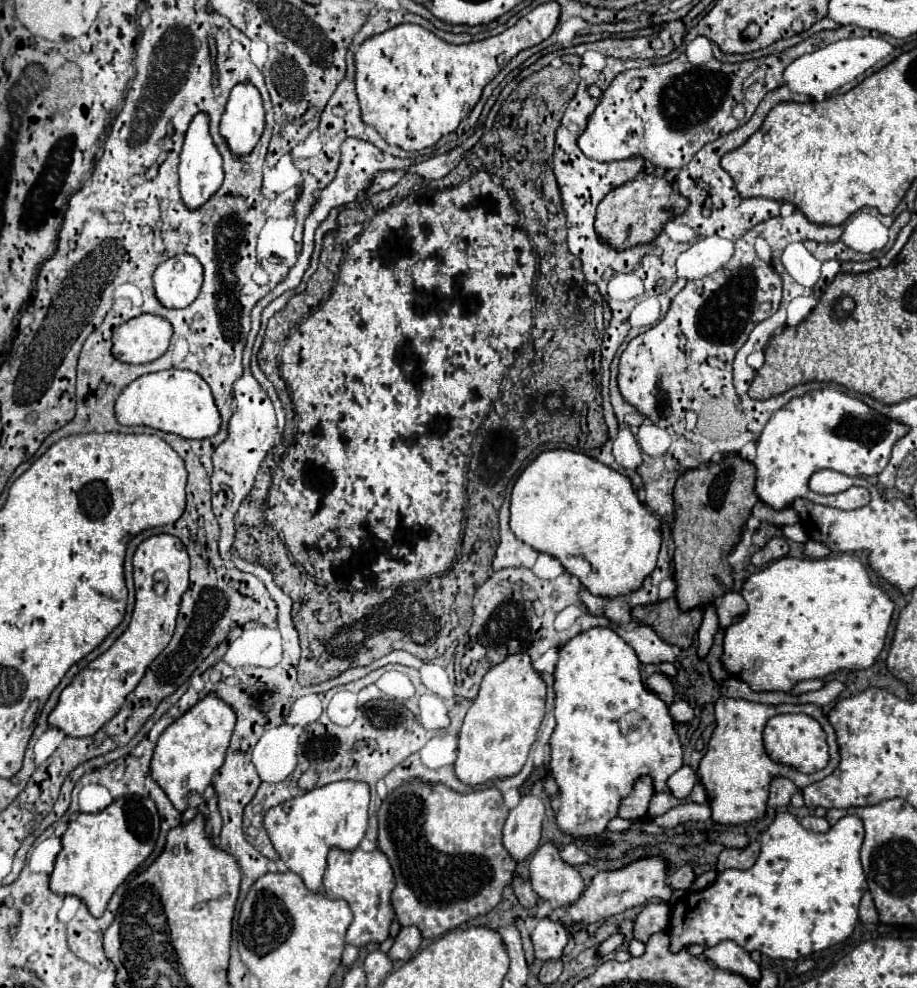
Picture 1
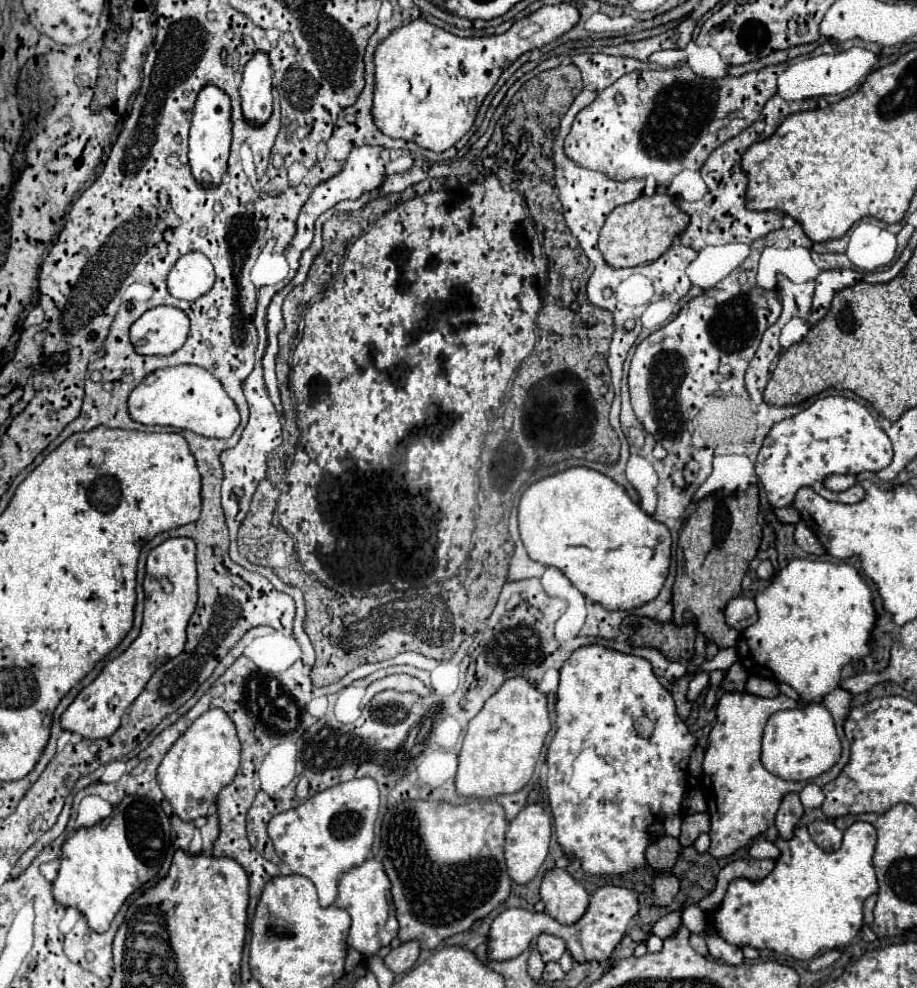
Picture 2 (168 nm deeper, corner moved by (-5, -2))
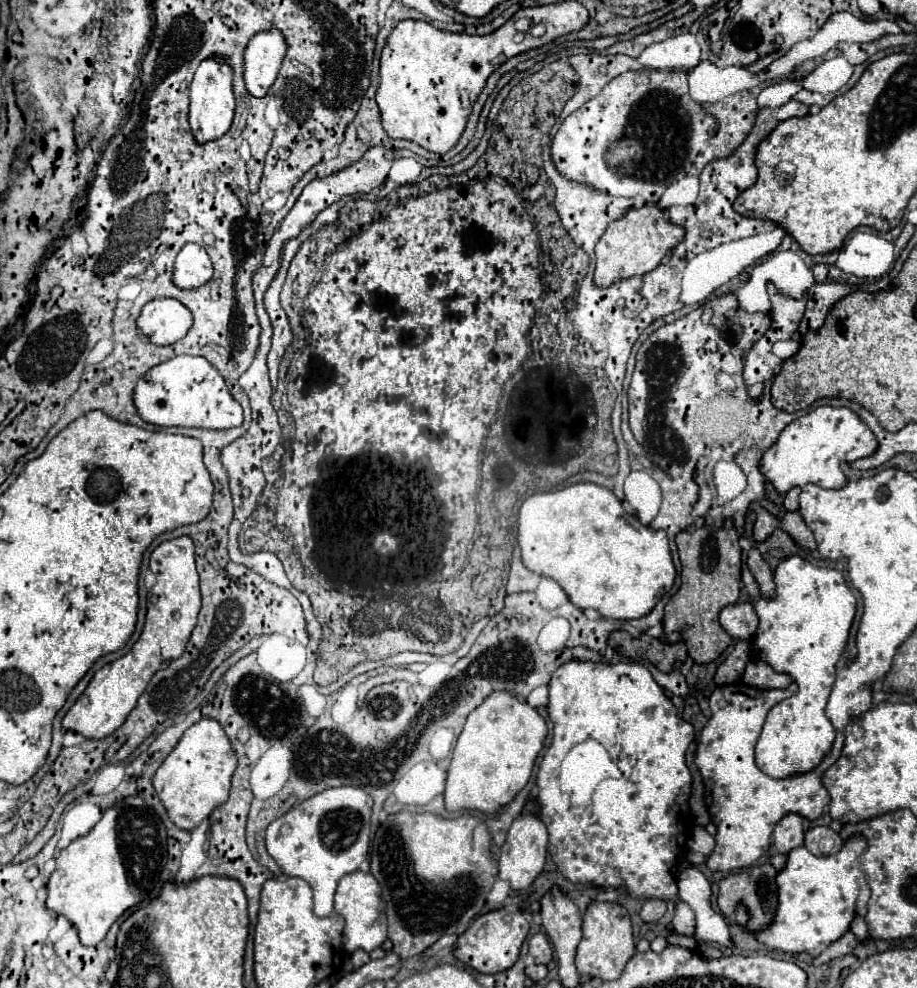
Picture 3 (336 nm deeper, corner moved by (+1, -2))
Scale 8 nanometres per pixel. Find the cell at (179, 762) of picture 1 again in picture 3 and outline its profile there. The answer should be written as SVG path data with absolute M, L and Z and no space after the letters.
M203 718L183 734L175 750L159 766L153 776L153 786L173 824L181 830L193 830L229 798L235 768L237 756L225 730L217 720Z

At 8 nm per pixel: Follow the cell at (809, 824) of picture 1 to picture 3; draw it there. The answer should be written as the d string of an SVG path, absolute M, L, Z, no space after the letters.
M815 826L805 834L805 848L815 856L837 854L841 846L843 846L841 836L827 826Z

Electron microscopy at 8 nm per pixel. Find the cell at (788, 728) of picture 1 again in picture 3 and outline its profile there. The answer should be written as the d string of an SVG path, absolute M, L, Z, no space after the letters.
M789 556L773 572L777 596L755 604L759 630L753 658L765 658L775 670L791 674L798 691L775 705L767 714L761 738L755 746L757 766L773 776L787 778L809 772L831 750L835 728L825 713L825 704L835 682L835 662L845 648L857 600L837 570L817 568L801 556Z

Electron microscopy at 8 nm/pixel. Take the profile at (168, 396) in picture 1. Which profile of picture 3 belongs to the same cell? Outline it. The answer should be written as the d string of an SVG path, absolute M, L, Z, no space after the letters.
M175 356L153 366L135 388L135 406L145 422L227 430L243 424L243 408L229 394L223 376L203 356Z

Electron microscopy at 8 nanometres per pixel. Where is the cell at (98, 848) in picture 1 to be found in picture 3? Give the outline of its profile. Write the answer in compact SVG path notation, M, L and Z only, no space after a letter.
M129 796L117 802L115 806L103 810L97 826L77 840L73 840L59 856L57 868L47 882L47 908L55 914L63 914L79 932L83 946L99 944L113 922L123 916L125 910L143 902L147 892L157 884L159 874L167 862L167 832L153 808L149 808L143 798Z

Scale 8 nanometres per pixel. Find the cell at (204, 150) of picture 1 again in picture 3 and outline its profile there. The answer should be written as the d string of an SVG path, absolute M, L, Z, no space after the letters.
M221 56L205 58L189 86L191 92L191 110L189 110L189 124L193 130L193 136L197 142L207 142L221 138L231 122L233 122L233 110L235 110L235 94L233 94L233 68L223 62Z

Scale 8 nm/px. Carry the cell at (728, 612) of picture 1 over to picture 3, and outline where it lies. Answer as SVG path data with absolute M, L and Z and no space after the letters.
M739 602L733 606L725 606L719 614L719 622L733 640L753 638L759 626L759 620L757 620L757 614L751 602Z

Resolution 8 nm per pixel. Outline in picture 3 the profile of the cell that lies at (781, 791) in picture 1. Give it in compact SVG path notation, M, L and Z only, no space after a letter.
M787 814L773 830L773 846L785 856L789 854L789 850L803 846L803 838L803 818L797 814Z

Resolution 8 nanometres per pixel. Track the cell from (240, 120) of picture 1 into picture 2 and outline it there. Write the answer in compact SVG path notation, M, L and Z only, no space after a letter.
M255 54L243 72L239 88L243 118L253 126L263 126L271 118L271 66L267 54Z

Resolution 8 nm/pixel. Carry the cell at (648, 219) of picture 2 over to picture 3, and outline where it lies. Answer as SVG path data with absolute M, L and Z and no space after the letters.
M645 204L643 208L631 208L623 218L615 220L601 240L595 246L595 286L609 288L619 280L631 278L631 276L643 276L657 268L661 260L683 240L685 230L677 224L671 224L663 210L659 210L653 204Z

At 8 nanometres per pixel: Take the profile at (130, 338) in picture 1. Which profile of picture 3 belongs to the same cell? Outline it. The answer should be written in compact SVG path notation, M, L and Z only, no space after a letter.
M157 298L145 304L137 326L153 344L167 346L181 340L193 324L189 308L175 298Z

